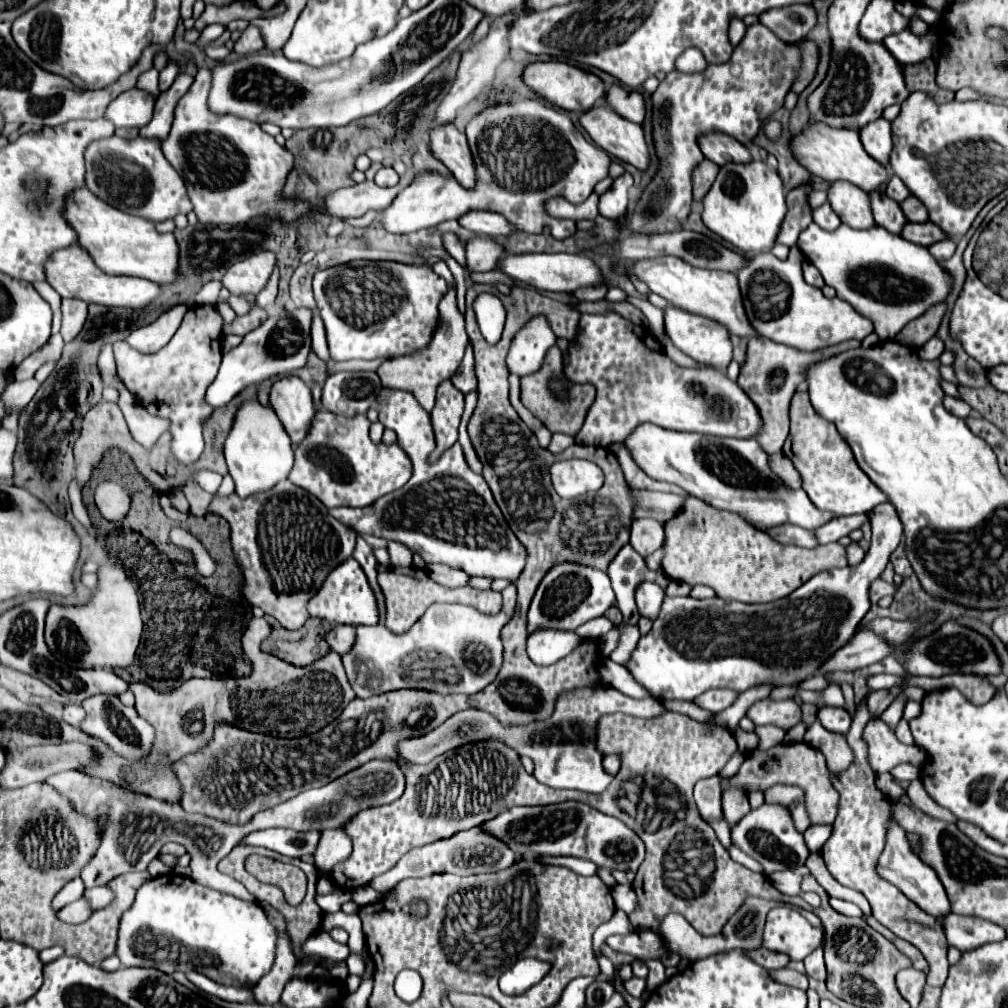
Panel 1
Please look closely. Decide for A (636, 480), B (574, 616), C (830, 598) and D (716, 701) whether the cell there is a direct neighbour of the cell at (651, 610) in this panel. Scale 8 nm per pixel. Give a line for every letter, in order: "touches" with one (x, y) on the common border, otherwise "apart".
A: apart
B: apart
C: touches (660, 607)
D: apart

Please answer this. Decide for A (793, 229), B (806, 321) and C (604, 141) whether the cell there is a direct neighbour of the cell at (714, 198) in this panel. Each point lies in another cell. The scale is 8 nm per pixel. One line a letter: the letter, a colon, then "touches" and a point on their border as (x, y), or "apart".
A: touches (784, 217)
B: touches (758, 253)
C: apart

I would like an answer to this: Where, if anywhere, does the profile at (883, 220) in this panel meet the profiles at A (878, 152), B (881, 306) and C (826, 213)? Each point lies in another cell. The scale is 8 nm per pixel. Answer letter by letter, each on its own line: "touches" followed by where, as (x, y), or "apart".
A: apart
B: touches (888, 231)
C: apart

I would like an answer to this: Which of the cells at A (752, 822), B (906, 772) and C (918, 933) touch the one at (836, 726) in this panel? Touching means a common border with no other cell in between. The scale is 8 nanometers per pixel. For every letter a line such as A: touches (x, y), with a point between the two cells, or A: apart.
A: apart
B: apart
C: touches (851, 723)

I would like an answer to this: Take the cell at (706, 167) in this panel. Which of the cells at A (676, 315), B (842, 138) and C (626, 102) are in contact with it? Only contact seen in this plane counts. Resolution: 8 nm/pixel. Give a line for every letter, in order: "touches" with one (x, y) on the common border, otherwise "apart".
A: apart
B: apart
C: apart

